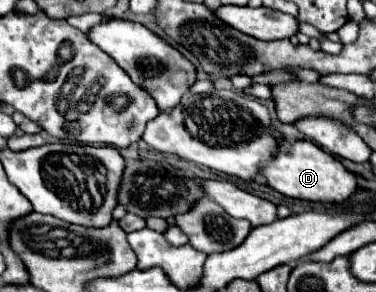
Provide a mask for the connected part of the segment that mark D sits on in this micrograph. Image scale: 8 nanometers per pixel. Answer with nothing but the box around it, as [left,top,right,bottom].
[261,139,359,203]

